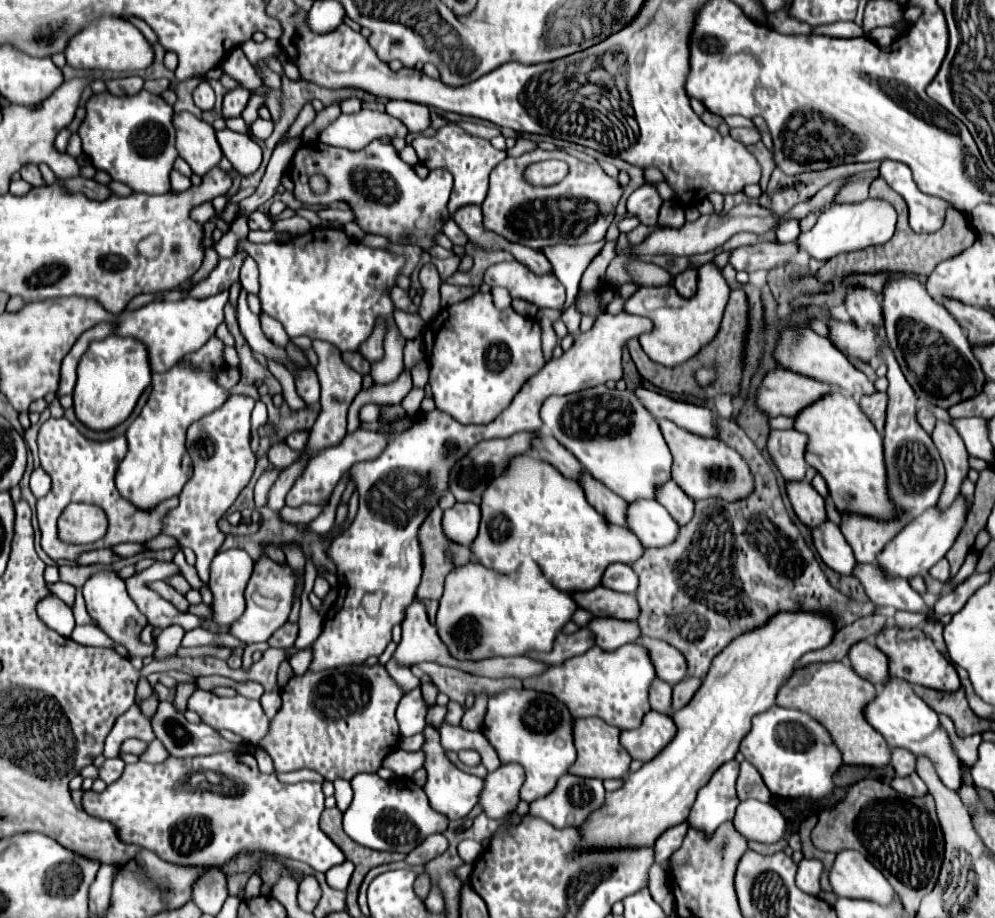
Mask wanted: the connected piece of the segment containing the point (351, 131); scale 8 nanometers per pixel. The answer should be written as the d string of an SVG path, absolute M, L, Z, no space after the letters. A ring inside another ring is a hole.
M365 108L357 114L341 114L331 126L327 126L319 134L319 140L331 146L361 150L373 140L385 140L385 138L405 140L407 134L409 130L401 120Z

